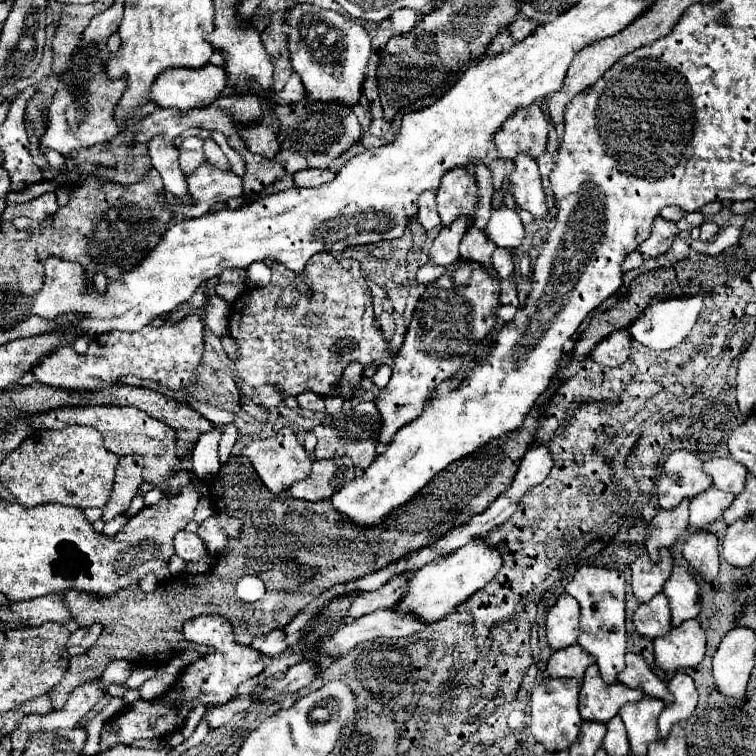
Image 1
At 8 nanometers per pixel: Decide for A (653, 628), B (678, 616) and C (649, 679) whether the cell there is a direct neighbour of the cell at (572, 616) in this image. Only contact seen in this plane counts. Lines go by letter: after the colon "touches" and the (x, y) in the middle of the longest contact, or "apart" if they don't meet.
A: apart
B: apart
C: apart

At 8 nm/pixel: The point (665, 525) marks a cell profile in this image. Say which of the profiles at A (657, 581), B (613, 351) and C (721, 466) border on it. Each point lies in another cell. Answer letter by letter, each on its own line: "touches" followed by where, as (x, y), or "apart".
A: touches (662, 548)
B: apart
C: apart

